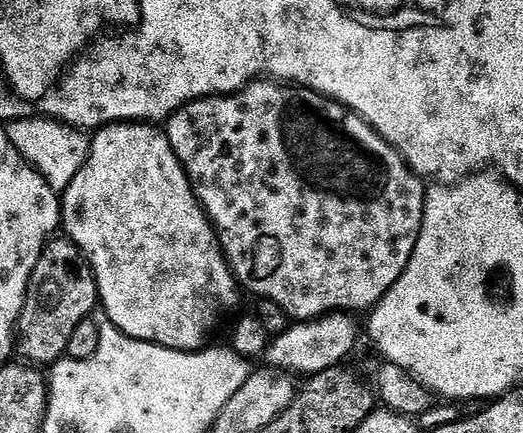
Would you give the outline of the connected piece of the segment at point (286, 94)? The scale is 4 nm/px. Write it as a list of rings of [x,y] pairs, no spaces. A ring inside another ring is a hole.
[[[274,80],[251,82],[237,94],[216,98],[201,98],[177,110],[164,126],[166,139],[178,158],[185,177],[190,177],[189,189],[193,190],[199,206],[206,212],[214,227],[220,249],[232,271],[236,282],[251,290],[258,298],[267,298],[279,306],[288,317],[298,322],[309,322],[331,312],[369,311],[389,292],[392,284],[400,280],[412,252],[416,248],[417,233],[422,226],[422,209],[426,203],[427,187],[423,179],[407,166],[401,154],[379,136],[365,120],[329,100],[323,100],[313,92],[303,92]]]

